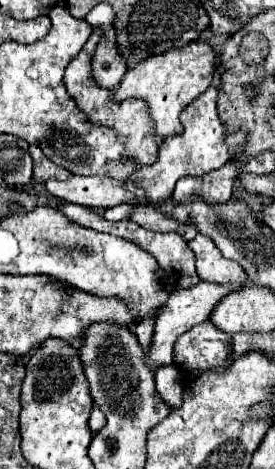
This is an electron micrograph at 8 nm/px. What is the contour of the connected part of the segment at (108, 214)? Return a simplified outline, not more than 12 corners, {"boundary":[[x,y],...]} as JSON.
{"boundary":[[112,206],[104,218],[132,220],[148,230],[176,232],[186,242],[196,228],[180,224],[152,206]]}

